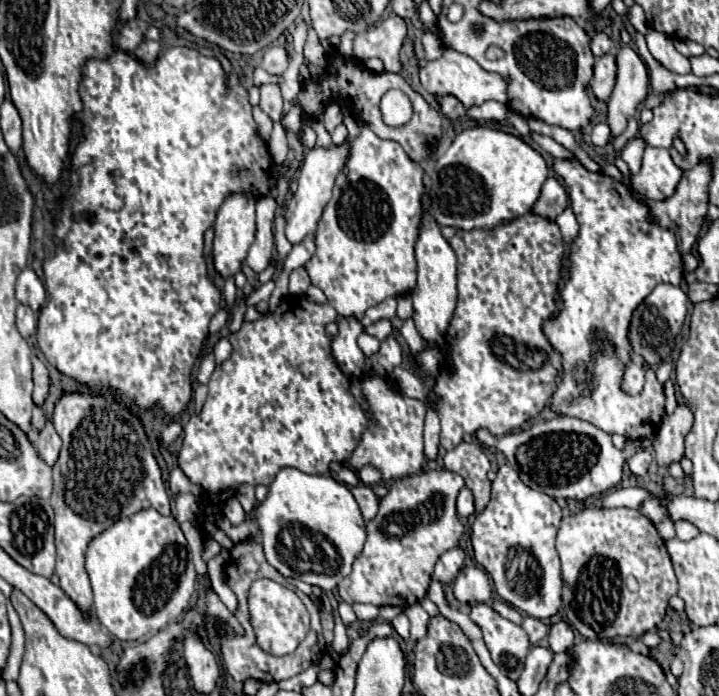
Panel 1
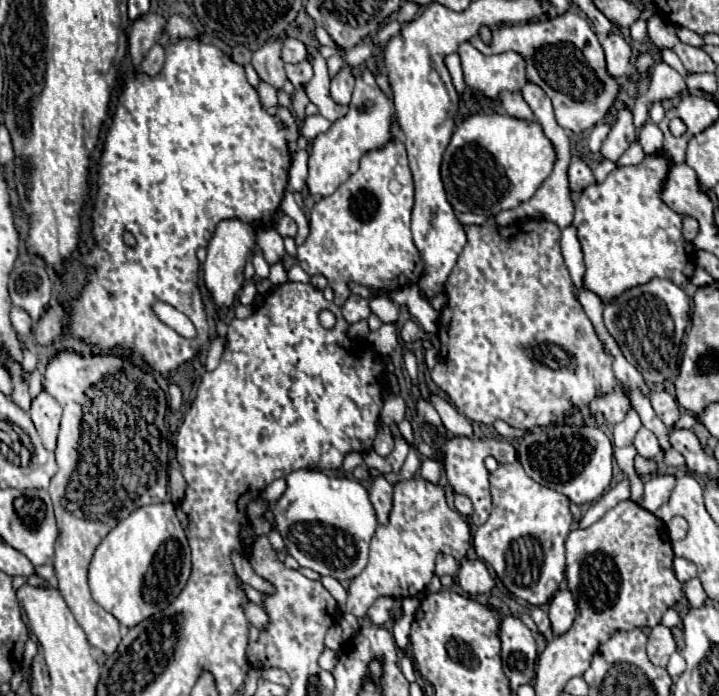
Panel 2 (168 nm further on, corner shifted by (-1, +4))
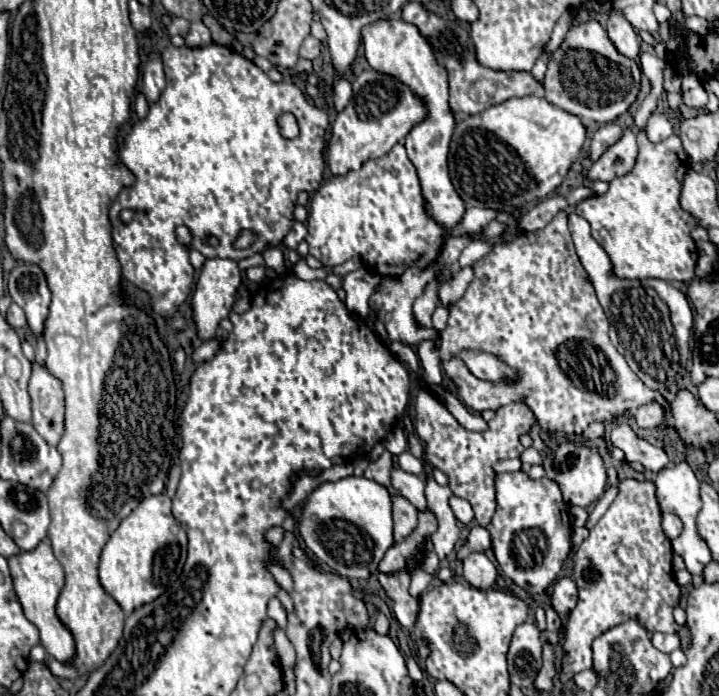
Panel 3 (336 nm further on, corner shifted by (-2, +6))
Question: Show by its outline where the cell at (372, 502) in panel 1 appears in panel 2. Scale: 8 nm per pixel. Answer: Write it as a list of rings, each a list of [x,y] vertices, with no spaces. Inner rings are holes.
[[[377,477],[369,487],[369,499],[375,509],[375,517],[381,525],[387,523],[387,515],[391,511],[391,495],[393,495],[393,487],[385,481],[385,477]]]

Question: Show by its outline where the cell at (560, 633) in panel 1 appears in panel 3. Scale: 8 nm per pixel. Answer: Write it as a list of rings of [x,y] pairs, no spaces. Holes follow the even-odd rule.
[[[562,577],[554,583],[552,587],[552,607],[560,613],[566,615],[576,607],[578,601],[578,589],[576,583],[570,577]]]

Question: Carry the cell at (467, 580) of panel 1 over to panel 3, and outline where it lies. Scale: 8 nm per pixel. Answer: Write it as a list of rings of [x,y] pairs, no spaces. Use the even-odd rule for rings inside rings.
[[[472,553],[464,559],[464,579],[478,589],[490,589],[496,581],[496,567],[484,553]]]

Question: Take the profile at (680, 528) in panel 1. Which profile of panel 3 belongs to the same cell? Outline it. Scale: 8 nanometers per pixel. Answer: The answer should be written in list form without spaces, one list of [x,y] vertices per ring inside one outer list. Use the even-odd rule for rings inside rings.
[[[664,513],[662,515],[662,529],[664,529],[668,539],[676,539],[682,533],[682,521],[676,515]]]

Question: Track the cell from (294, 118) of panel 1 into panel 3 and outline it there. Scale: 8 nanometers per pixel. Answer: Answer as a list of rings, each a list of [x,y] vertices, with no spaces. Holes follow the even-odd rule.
[[[334,85],[334,107],[336,111],[342,111],[352,95],[352,87],[350,85]]]

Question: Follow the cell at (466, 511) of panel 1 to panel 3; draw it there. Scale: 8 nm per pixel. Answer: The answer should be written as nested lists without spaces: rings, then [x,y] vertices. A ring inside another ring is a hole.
[[[450,497],[450,509],[454,511],[456,519],[464,525],[468,525],[470,521],[474,521],[474,511],[470,507],[470,503],[466,499],[460,499],[460,497]]]

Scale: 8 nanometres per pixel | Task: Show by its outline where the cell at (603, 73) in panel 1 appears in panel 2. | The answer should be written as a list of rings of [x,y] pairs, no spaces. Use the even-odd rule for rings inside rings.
[[[607,35],[601,39],[601,47],[605,51],[607,61],[607,73],[613,79],[621,79],[627,73],[627,67],[631,67],[631,47],[621,35]]]

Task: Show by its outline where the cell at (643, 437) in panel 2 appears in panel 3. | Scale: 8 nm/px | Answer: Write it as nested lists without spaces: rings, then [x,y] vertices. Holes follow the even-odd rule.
[[[646,403],[646,405],[638,407],[634,419],[636,419],[638,427],[652,431],[664,421],[664,407],[658,403]]]

